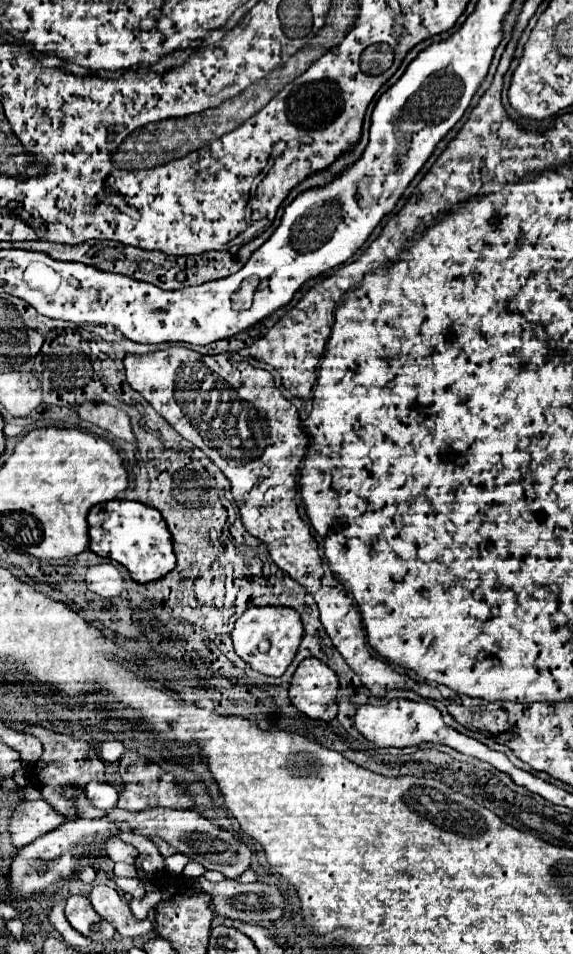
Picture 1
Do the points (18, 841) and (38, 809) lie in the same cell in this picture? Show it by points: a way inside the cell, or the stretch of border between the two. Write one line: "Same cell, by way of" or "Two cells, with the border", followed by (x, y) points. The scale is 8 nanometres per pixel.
Same cell, by way of (41, 825)

